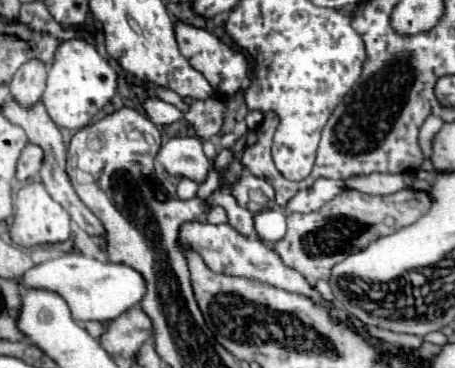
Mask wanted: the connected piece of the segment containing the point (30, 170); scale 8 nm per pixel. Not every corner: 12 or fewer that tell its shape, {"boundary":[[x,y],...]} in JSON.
{"boundary":[[28,144],[18,160],[18,180],[30,180],[44,164],[44,150]]}

